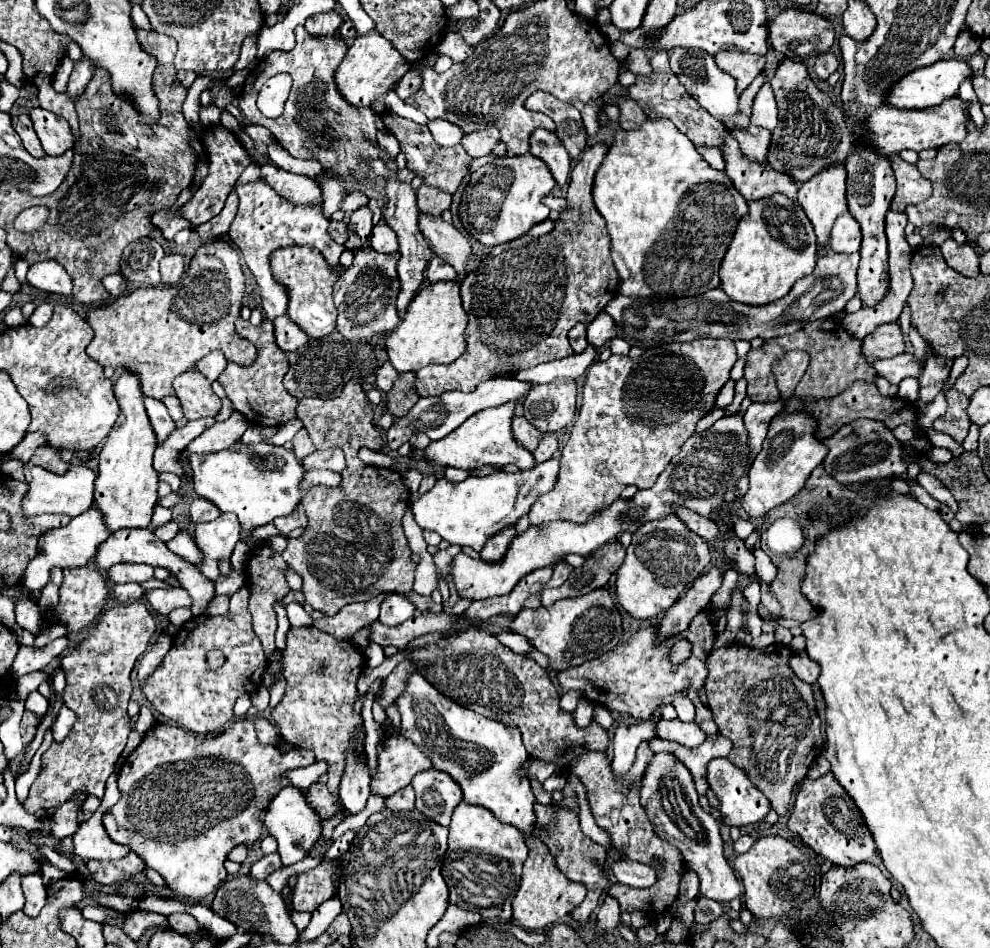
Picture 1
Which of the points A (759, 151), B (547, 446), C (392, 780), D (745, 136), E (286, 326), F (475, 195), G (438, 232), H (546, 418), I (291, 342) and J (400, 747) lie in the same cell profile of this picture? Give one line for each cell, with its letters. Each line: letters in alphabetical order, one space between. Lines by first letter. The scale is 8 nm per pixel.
A D
B
C J
E I
F
G
H

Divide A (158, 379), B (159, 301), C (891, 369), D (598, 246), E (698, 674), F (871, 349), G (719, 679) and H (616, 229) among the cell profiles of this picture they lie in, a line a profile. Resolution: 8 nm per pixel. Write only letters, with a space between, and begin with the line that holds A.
A B
C
D
E
F
G
H

